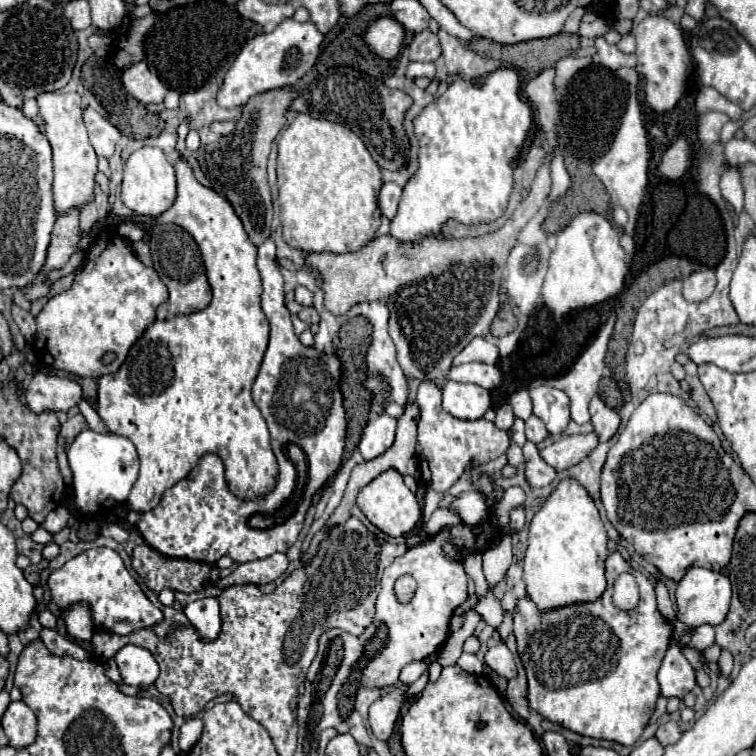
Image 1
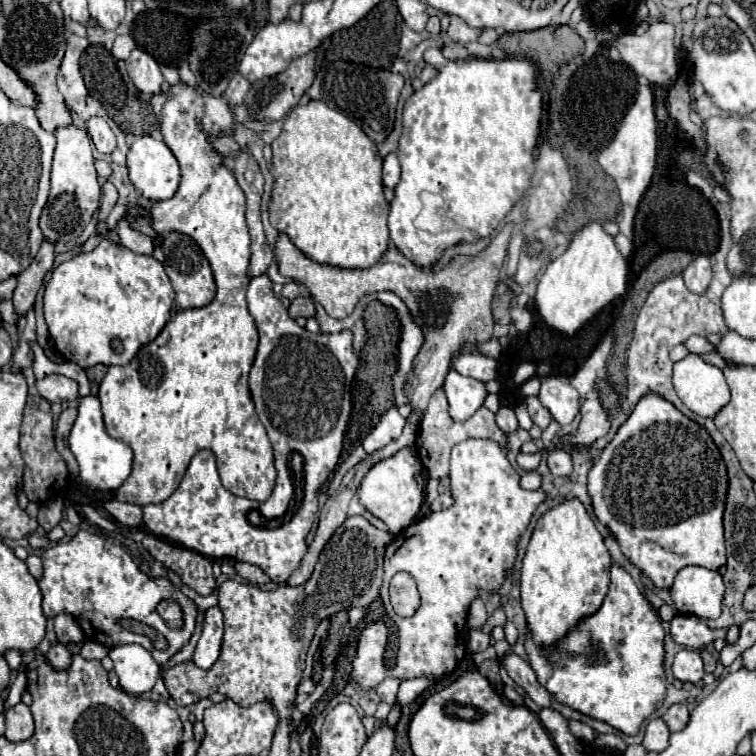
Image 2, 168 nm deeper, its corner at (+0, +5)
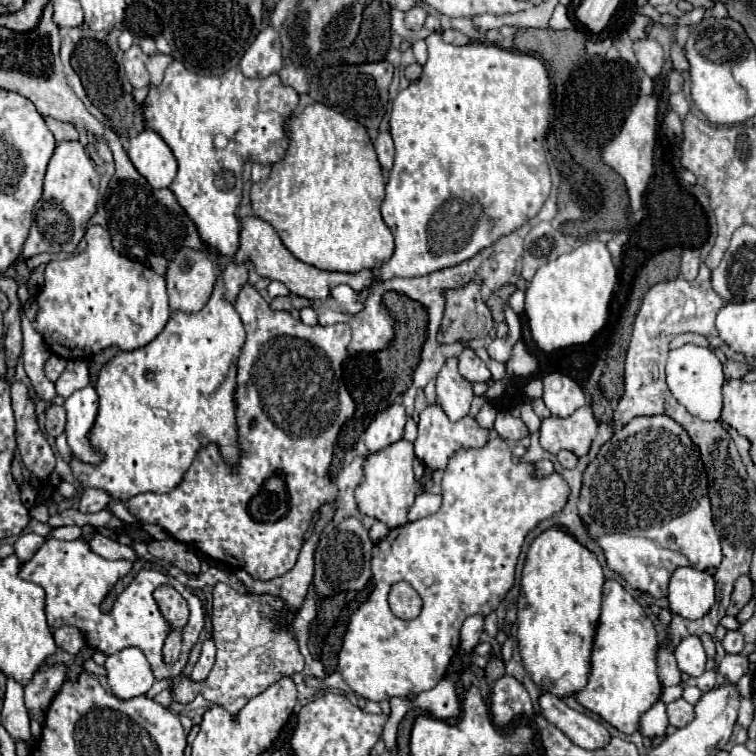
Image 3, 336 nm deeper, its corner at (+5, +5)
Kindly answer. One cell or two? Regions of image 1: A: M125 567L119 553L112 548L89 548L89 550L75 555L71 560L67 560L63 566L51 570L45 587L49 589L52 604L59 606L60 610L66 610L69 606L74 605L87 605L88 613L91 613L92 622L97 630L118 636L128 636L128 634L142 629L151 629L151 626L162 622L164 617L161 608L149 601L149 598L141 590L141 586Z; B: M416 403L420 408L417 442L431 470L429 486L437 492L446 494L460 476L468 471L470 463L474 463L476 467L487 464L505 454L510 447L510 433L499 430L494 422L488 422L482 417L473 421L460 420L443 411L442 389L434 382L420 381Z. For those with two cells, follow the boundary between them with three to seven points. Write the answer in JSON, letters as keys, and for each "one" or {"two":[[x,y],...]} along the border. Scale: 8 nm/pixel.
{"A":"one","B":"one"}

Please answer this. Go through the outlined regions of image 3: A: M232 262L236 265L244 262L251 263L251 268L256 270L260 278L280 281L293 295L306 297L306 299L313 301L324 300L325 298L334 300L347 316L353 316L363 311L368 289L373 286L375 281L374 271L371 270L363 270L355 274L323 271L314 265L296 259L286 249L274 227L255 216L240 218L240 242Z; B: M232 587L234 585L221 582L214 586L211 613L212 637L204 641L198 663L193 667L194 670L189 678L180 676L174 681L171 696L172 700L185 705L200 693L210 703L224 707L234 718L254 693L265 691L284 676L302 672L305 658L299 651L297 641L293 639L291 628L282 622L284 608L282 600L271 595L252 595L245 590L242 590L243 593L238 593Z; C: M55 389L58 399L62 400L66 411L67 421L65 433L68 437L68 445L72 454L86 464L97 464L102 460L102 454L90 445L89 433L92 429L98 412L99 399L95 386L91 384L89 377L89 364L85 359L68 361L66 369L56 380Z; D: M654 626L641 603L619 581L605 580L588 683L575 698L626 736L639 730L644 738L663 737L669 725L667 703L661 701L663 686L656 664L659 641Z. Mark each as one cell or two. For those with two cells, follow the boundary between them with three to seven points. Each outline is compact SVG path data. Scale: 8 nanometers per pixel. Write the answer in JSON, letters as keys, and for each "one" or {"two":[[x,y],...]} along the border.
{"A":{"two":[[367,289],[358,290],[349,284],[342,283],[334,286],[329,291],[329,297]]},"B":{"two":[[212,637],[216,652],[209,673],[204,680],[195,681],[189,678]]},"C":{"two":[[90,384],[74,390],[62,400]]},"D":{"two":[[660,700],[654,702],[641,715],[639,730]]}}

